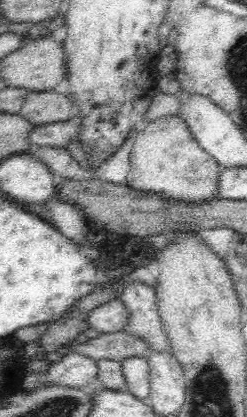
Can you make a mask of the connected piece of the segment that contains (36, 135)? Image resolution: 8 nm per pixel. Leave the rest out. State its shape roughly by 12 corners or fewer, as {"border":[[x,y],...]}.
{"border":[[81,116],[33,126],[29,142],[68,150],[79,140]]}

